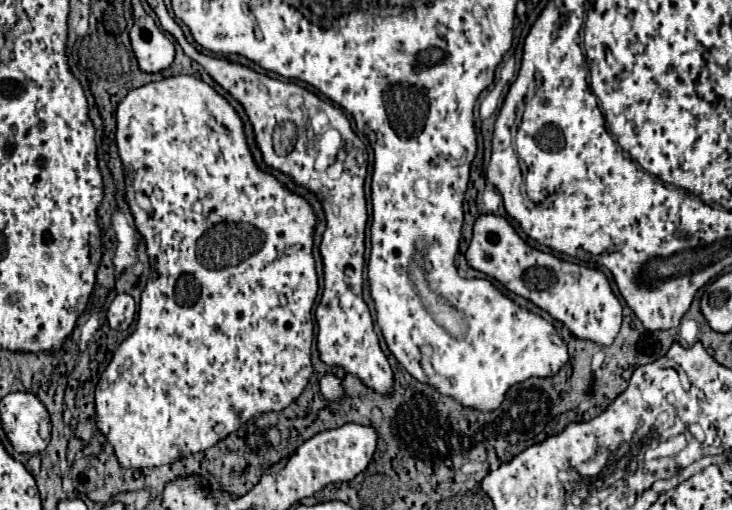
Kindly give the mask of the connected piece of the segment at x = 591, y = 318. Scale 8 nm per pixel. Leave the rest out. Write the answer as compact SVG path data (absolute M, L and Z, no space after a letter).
M480 214L476 218L466 258L472 268L496 278L514 294L532 300L552 318L560 320L574 336L602 346L610 346L614 342L622 322L622 304L612 292L602 270L568 262L550 252L532 248L518 236L516 228L498 214Z

